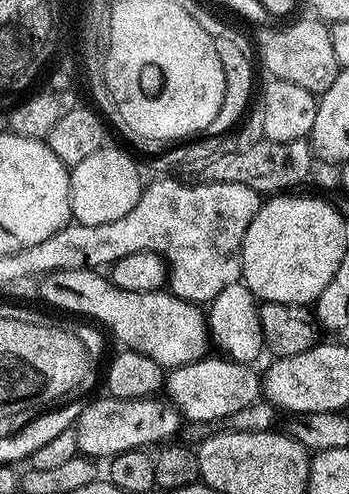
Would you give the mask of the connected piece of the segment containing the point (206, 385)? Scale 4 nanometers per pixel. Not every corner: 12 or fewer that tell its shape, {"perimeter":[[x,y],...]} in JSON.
{"perimeter":[[219,357],[173,367],[166,393],[212,423],[262,395],[256,367]]}

